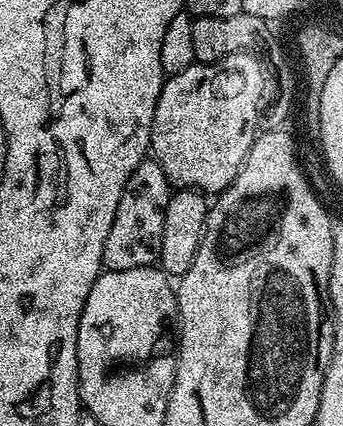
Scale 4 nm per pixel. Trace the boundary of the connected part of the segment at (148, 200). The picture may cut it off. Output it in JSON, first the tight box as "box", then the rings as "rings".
{"box":[104,160,173,270],"rings":[[[145,160],[134,168],[122,200],[118,200],[118,212],[114,212],[114,224],[110,224],[110,236],[106,236],[104,266],[109,270],[156,266],[162,252],[162,224],[166,220],[166,204],[173,187],[166,180],[166,172],[154,160]]]}

